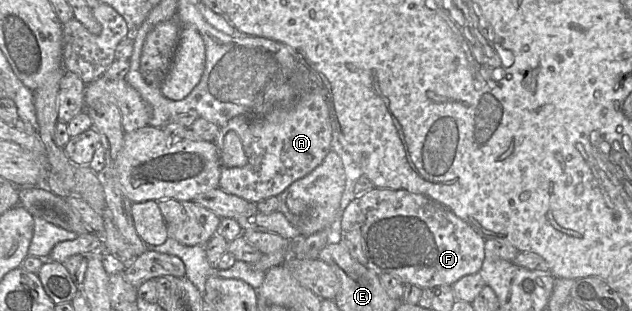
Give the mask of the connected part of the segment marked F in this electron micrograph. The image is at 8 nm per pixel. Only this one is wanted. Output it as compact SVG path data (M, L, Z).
M377 187L356 196L343 210L341 243L345 244L352 257L378 276L390 274L402 283L421 289L452 286L463 276L479 273L486 257L485 238L443 205L407 190Z

